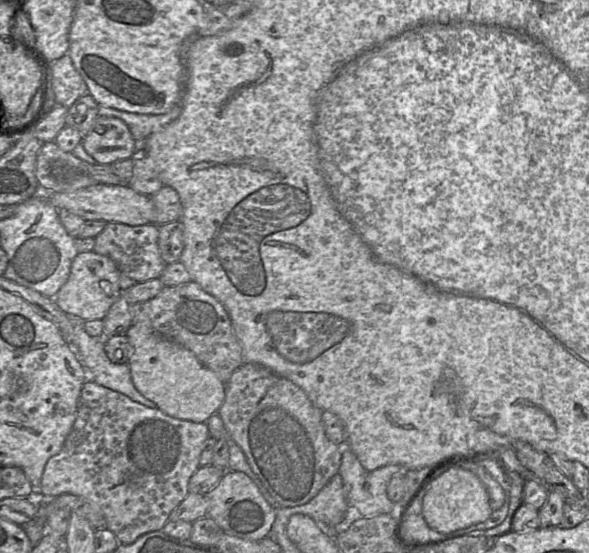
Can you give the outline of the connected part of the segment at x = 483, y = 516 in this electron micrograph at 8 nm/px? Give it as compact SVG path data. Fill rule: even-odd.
M452 468L440 475L427 488L423 499L422 513L425 521L433 530L443 534L484 522L492 512L485 486L474 472L463 468Z

